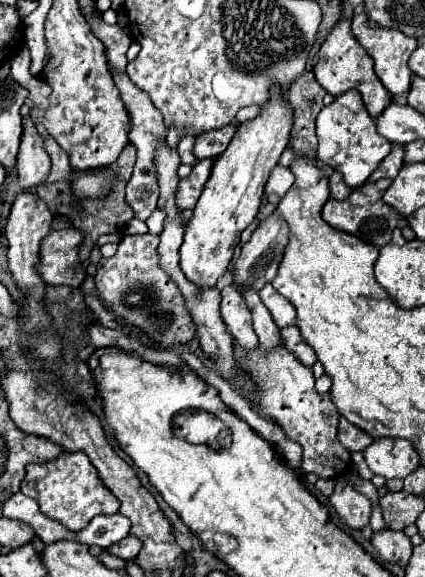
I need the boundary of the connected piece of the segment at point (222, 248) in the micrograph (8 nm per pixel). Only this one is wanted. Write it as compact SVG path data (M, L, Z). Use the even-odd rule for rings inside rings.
M281 86L271 88L269 102L261 106L257 118L237 126L233 140L223 156L215 158L211 176L195 204L193 216L185 228L181 246L181 270L199 288L213 288L225 274L241 232L255 220L271 170L279 164L291 138L291 104Z

